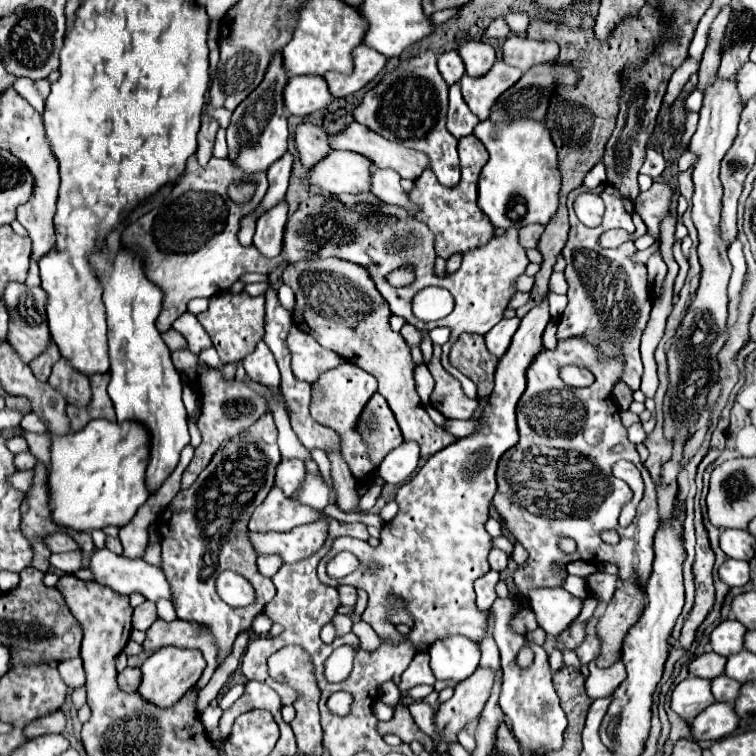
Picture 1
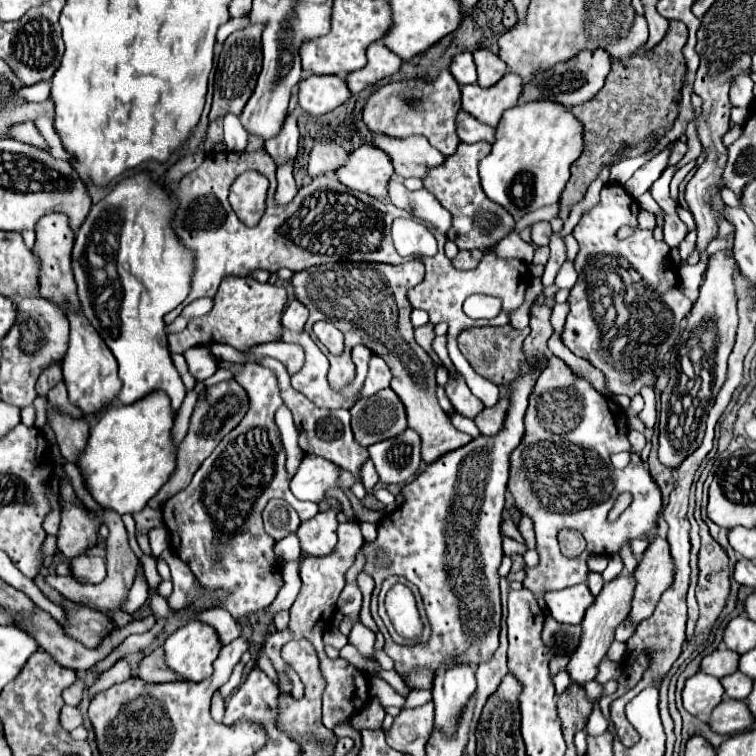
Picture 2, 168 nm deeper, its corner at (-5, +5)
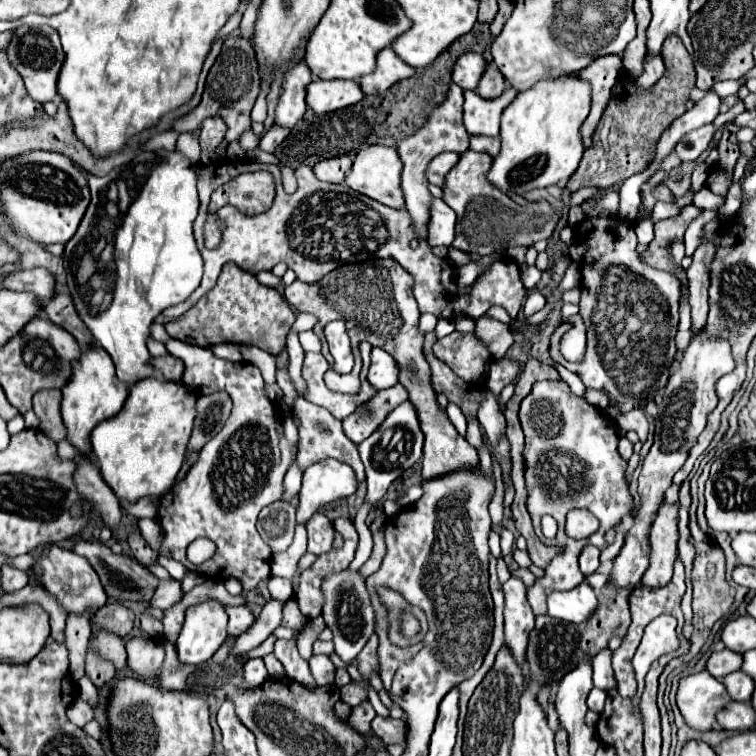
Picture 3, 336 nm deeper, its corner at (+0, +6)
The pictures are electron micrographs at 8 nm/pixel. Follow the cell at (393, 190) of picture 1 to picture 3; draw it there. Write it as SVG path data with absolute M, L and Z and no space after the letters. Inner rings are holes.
M431 198L427 240L439 242L443 246L451 246L455 238L455 220L457 220L455 212L441 198Z

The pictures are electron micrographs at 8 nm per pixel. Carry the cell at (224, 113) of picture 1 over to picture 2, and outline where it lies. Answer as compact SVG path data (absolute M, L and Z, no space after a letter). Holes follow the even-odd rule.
M226 115L224 117L224 143L226 143L226 149L228 151L238 151L238 153L244 151L246 139L248 139L248 133L242 131L240 119L236 115Z

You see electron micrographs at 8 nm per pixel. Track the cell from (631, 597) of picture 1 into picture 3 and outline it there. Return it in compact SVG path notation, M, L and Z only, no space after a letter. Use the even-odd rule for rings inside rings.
M677 504L659 508L649 532L649 568L643 574L641 586L661 588L673 578L673 562L677 558Z

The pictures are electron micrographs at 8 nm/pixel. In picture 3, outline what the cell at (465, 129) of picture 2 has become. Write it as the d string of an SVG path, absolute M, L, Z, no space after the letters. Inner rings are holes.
M471 136L471 140L469 140L471 150L487 152L489 156L495 156L499 152L499 146L501 146L501 140L491 138L491 136Z

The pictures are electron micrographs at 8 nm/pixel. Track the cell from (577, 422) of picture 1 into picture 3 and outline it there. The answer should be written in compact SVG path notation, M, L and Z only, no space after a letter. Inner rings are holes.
M543 380L543 382L535 382L531 394L527 394L527 398L521 402L521 410L519 410L519 418L521 418L521 428L525 432L525 450L523 450L523 458L525 458L525 482L527 482L527 510L533 518L533 528L537 538L543 544L555 544L555 546L563 546L565 552L563 556L559 556L557 560L551 560L545 568L545 576L537 578L533 586L527 588L527 598L529 604L535 612L535 616L539 614L547 614L547 596L555 590L571 590L577 584L581 584L581 572L579 572L579 550L583 550L583 546L593 544L597 548L605 546L605 532L615 528L623 516L629 516L633 512L633 496L629 492L629 484L625 480L625 470L627 470L627 460L621 458L621 454L617 452L617 444L619 444L619 434L617 434L617 426L611 418L607 418L607 414L595 406L591 406L585 398L575 396L569 386L561 380ZM573 508L587 508L589 512L595 514L595 518L599 520L599 530L595 534L591 534L585 540L571 540L565 534L565 516L569 510ZM541 514L551 514L557 524L559 524L559 532L553 540L545 538L541 534L539 522L541 522Z

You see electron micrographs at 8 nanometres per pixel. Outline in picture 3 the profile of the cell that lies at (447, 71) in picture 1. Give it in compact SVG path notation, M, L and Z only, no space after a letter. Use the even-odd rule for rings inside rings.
M467 52L467 54L461 54L453 66L453 82L459 84L461 88L475 88L481 74L483 74L483 68L485 68L485 60L481 54L477 52Z

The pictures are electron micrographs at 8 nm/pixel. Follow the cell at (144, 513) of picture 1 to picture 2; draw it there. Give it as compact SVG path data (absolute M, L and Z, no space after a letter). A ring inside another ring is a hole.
M138 567L136 581L134 581L134 585L132 585L132 589L128 591L128 597L126 597L126 601L124 601L124 611L128 611L130 615L136 613L136 611L144 605L146 597L148 597L148 585L146 585L146 581L144 581L144 577L142 577L142 569Z

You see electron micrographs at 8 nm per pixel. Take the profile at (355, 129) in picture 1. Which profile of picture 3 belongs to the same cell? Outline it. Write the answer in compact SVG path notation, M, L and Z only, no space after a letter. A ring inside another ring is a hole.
M443 152L443 154L435 156L427 166L427 180L435 186L443 186L443 178L445 178L447 170L451 170L457 160L459 160L459 154L455 154L455 152Z

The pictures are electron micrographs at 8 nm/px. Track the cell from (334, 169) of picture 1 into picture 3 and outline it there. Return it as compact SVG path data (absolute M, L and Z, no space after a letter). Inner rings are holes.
M375 144L375 146L367 146L363 150L357 152L355 160L353 160L353 166L345 178L345 184L349 188L353 188L355 192L359 194L365 194L385 206L391 206L391 208L403 208L403 192L401 192L401 170L403 170L403 164L401 164L401 158L397 156L397 152L389 146L381 146L381 144Z

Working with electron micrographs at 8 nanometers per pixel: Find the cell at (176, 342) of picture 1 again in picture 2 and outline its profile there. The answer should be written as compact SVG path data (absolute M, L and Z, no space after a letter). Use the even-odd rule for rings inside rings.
M228 275L222 279L220 289L214 297L214 307L204 317L188 321L188 327L182 333L168 335L168 349L170 353L184 353L190 347L198 345L212 345L212 343L226 343L240 351L250 347L280 341L282 339L282 311L286 307L286 289L276 287L270 283L258 283L252 277L234 277Z

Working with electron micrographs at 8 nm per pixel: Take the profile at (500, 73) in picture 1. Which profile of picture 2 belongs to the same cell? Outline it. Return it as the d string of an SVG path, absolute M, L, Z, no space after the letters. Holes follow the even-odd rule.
M506 73L504 79L490 89L482 89L480 85L464 85L462 87L462 111L470 113L478 121L496 127L502 113L518 103L522 95L522 79L518 75Z

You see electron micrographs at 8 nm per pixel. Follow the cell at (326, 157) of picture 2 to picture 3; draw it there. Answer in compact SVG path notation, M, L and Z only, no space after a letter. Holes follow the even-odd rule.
M337 156L337 158L329 158L329 160L321 160L313 166L313 172L319 180L325 182L343 182L345 174L351 168L351 158L349 156Z

